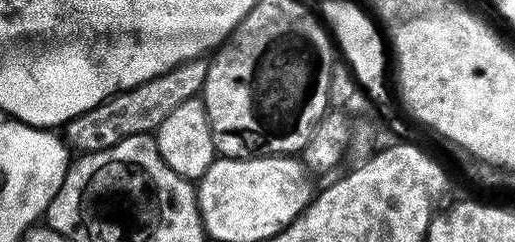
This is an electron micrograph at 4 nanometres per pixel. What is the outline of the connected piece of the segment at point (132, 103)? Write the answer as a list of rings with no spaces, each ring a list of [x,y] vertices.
[[[204,57],[191,58],[188,62],[172,66],[167,72],[130,90],[121,90],[95,104],[95,108],[75,116],[65,123],[63,137],[74,151],[90,154],[111,148],[111,144],[119,144],[119,140],[127,140],[127,136],[153,134],[159,124],[167,120],[168,114],[183,104],[183,100],[191,100],[204,91],[208,71],[209,62]]]

